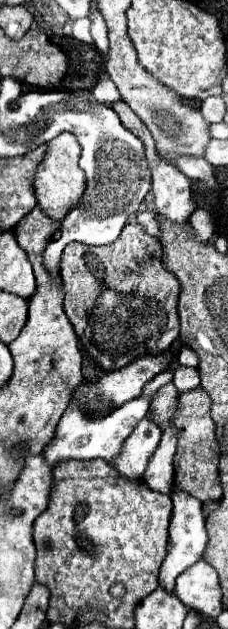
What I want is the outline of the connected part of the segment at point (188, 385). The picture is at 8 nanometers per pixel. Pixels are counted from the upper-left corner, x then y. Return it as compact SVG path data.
M176 367L172 383L178 389L178 393L186 393L186 391L198 389L200 387L198 369L194 369L194 367Z

